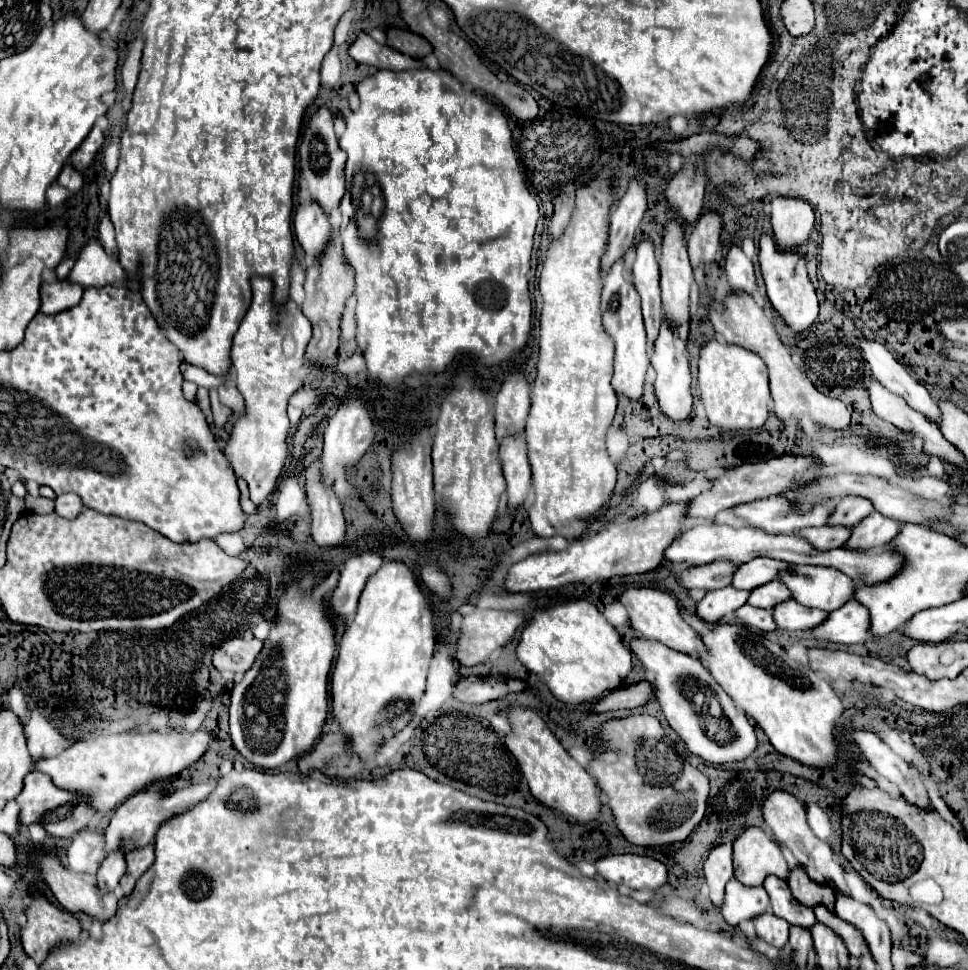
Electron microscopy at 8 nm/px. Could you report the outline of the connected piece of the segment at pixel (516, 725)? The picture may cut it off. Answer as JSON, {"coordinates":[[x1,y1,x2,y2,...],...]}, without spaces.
{"coordinates":[[509,707,507,717,511,723,511,731,505,735,505,747,517,759,519,769,527,779,533,797,543,805,557,809,559,813,575,817,581,823,593,821,601,811,601,799,597,795,599,787,593,781,593,777,567,755,567,751,549,731,547,723,535,711]]}

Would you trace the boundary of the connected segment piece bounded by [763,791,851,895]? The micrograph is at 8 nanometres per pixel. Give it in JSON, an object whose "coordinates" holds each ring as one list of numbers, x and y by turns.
{"coordinates":[[773,791,765,805,763,805,763,817,765,817,765,823,773,829,775,837,779,841,783,841,791,853,795,855,795,859,799,861,799,865,805,869,805,873,809,875,811,881,819,883,819,885,831,885,835,887,835,891,839,893,847,893,851,895,847,883,845,883,845,877,843,877,843,869,841,865,833,859,833,851,827,843,823,843,821,839,817,839,811,831,811,827,807,825,807,815,805,815,805,807,791,795,791,793,785,793,785,791]]}

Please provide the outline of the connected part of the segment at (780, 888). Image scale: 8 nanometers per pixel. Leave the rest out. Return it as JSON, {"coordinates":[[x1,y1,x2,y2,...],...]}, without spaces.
{"coordinates":[[771,875,765,879,763,887,771,897,771,909,777,917,785,919,789,925,799,925,803,929,811,929,811,925,815,925,813,909,799,905,799,901,795,901,795,897,791,895,787,883]]}

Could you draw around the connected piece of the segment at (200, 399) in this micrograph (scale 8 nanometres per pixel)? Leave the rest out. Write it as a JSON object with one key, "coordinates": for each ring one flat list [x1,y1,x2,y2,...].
{"coordinates":[[199,389,199,393,197,393,197,405,203,409,207,421,211,423,211,421,213,421,213,415,211,415,211,407,209,407,209,395,207,395,207,389]]}

